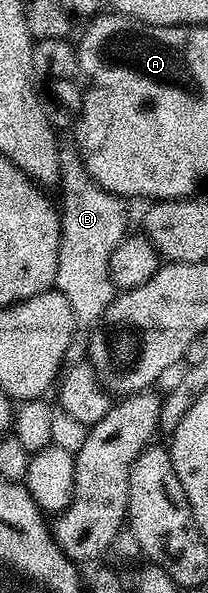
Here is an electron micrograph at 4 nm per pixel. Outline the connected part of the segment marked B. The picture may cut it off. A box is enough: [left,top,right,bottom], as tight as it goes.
[53,143,128,324]

